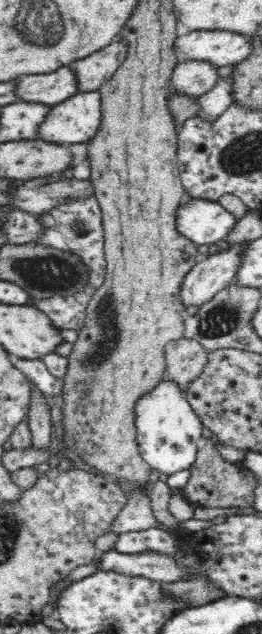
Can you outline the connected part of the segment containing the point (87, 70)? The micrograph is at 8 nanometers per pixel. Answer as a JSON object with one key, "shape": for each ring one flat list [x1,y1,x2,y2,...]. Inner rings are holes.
{"shape":[[118,36,116,40,98,52,71,62,68,69,76,77,78,93,94,92,98,91,106,81,111,80,112,75,124,60,124,43,120,42,120,36]]}

